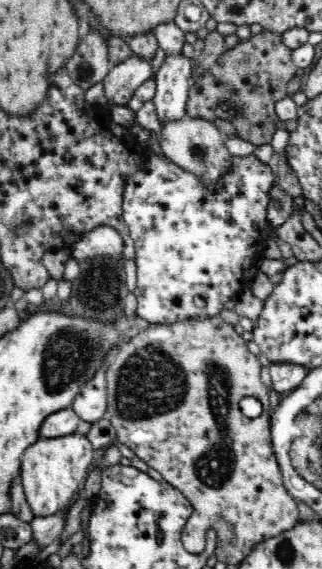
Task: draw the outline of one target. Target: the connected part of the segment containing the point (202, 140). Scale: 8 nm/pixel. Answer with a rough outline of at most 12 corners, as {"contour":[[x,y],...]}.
{"contour":[[185,114],[161,122],[159,144],[209,192],[233,171],[226,136]]}

